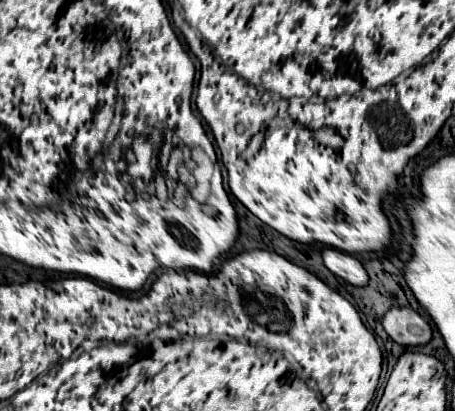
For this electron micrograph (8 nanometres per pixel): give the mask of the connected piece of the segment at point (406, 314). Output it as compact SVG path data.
M391 308L385 312L383 330L401 346L419 346L431 340L431 326L411 308Z

